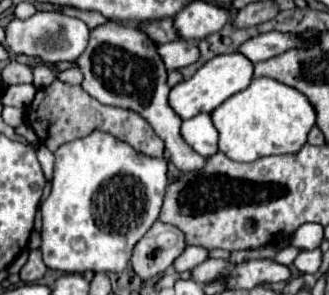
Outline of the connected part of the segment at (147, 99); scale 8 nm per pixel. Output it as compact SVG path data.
M107 21L105 25L91 29L85 53L81 53L73 63L83 73L81 87L91 97L95 97L103 105L131 109L153 127L153 131L163 139L165 151L169 153L169 159L177 169L199 171L205 165L205 157L197 155L181 137L179 127L183 119L171 109L167 101L167 93L171 91L171 87L167 85L167 69L161 55L157 53L155 41L147 41L147 33L139 29L139 23Z

